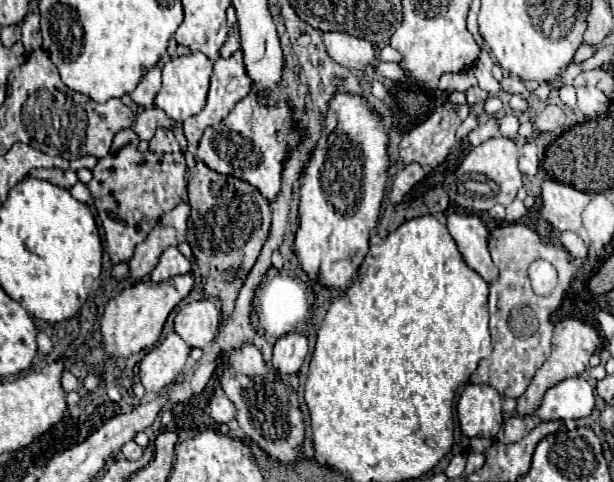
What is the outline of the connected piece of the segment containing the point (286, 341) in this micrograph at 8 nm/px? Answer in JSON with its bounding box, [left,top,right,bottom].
[273,333,309,375]

